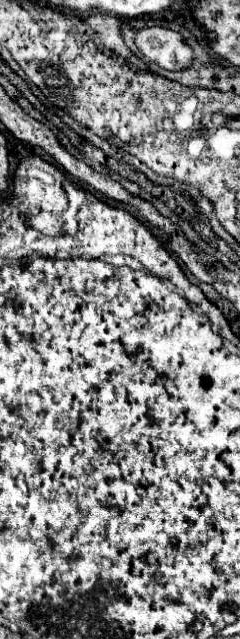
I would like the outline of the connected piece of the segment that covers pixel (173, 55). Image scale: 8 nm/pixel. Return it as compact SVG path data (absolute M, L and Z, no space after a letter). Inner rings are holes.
M143 28L135 34L137 48L155 64L165 70L181 72L193 64L193 48L179 32L167 28Z

